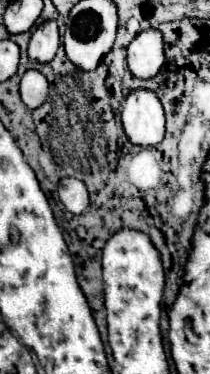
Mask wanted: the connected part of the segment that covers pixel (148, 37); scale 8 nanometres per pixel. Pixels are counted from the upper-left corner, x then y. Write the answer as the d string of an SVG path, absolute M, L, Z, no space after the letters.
M156 27L140 31L128 45L128 67L134 77L154 77L164 65L164 61L164 39Z

